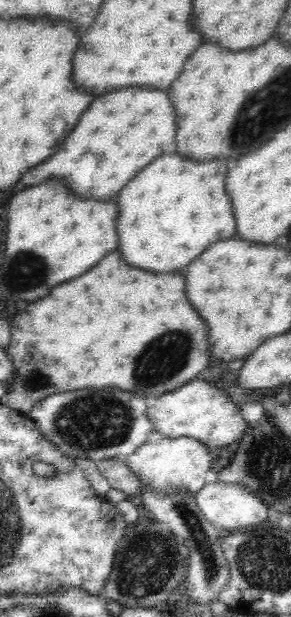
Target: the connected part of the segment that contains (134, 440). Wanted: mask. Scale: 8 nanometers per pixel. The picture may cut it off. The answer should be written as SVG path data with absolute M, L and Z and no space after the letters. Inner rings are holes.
M120 389L70 390L34 403L26 416L36 424L40 437L55 445L62 454L72 459L88 458L97 462L119 455L129 456L154 434L152 421L147 417L149 402L139 393L132 395Z

